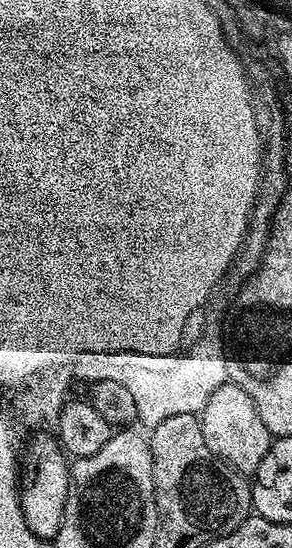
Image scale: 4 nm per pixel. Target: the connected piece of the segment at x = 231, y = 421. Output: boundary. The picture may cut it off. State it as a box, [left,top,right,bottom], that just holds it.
[199,381,273,476]

